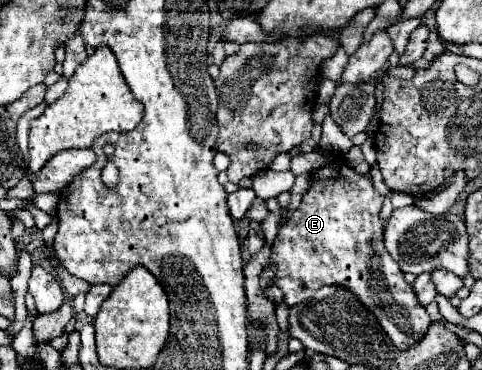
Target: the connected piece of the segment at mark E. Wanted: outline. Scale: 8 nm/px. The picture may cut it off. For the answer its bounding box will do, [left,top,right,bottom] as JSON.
[267,156,431,350]

